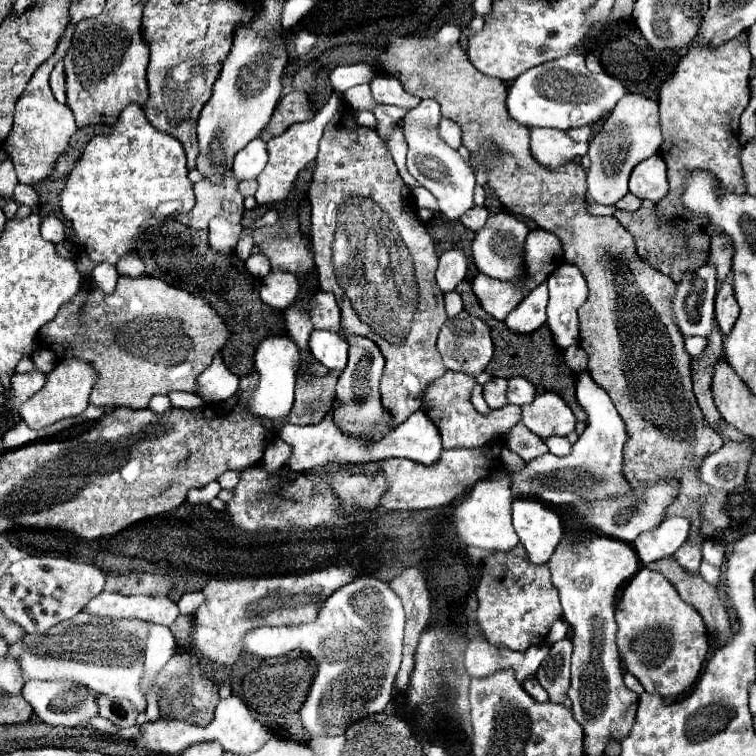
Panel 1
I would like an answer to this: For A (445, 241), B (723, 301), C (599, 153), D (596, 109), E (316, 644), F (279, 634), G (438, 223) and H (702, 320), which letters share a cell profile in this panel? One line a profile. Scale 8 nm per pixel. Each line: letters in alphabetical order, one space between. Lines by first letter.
A G
B
C
D
E F
H

